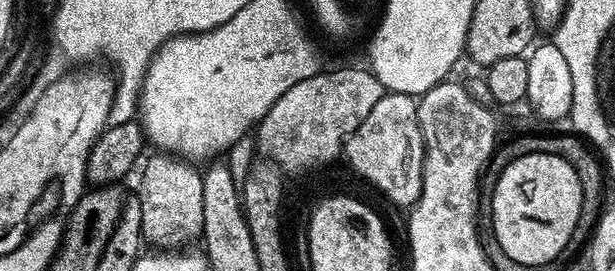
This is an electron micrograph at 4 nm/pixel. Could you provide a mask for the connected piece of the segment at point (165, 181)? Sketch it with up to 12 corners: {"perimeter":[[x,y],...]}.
{"perimeter":[[165,151],[136,196],[145,244],[170,251],[204,223],[202,173]]}

